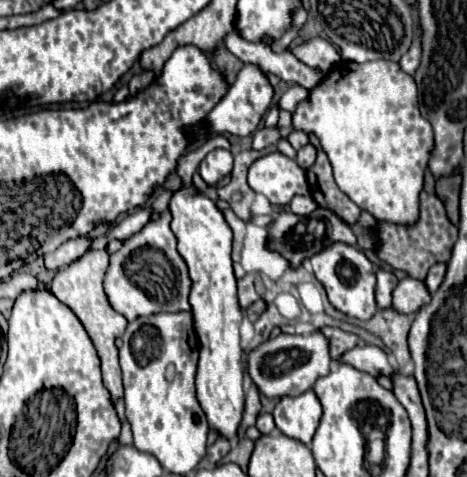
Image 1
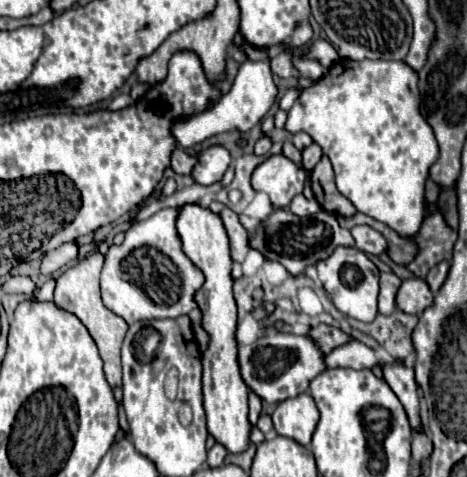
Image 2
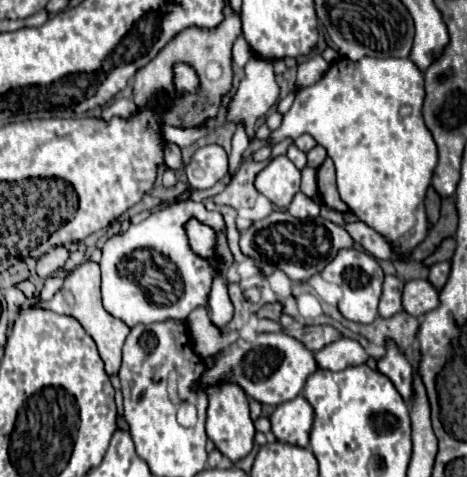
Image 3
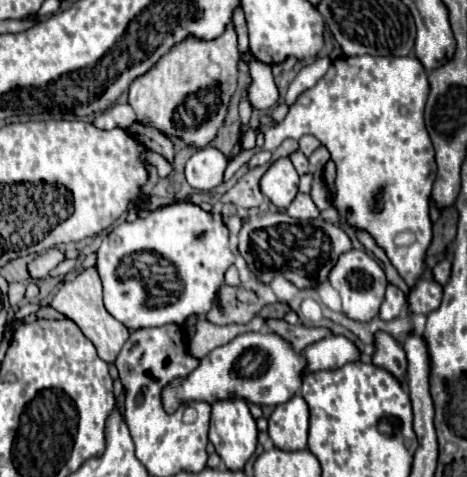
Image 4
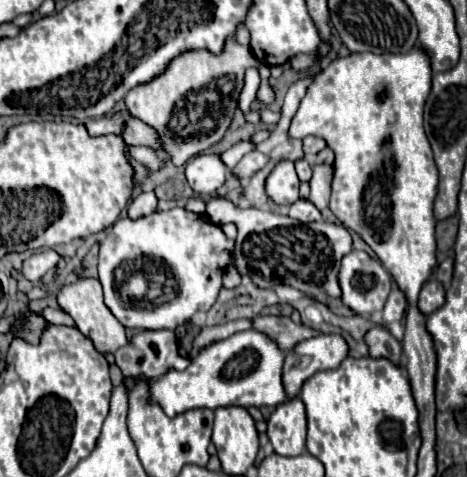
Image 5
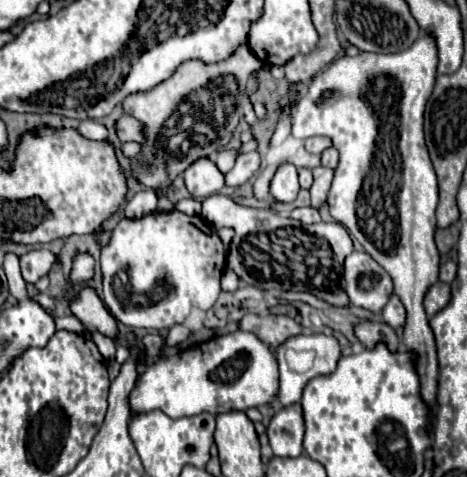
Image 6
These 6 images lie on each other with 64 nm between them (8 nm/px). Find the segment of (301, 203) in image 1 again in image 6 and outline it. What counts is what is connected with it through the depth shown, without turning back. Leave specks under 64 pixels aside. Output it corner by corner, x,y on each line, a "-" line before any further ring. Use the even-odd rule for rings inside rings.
312,206
294,208
294,210
290,212
290,216
292,216
292,218
296,218
296,220
300,220
300,222
304,222
304,224
314,224
314,222
320,222
320,212
318,212
316,208
312,208

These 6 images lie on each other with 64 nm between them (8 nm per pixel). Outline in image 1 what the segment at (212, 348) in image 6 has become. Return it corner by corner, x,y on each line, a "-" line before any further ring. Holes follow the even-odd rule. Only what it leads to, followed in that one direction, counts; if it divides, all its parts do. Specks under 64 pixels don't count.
314,332
308,336
290,336
280,334
276,338
270,338
268,342
260,344
246,356
248,374
258,386
262,394
268,398
280,398
280,396
298,396
306,390
310,390
318,378
326,376
330,372
330,342
322,332

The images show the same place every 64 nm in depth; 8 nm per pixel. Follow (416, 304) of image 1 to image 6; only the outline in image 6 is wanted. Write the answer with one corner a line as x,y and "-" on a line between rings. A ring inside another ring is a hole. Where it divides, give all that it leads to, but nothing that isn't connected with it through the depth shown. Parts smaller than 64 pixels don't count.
436,282
428,288
426,296
424,296
424,310
430,316
434,316
438,310
442,310
450,300
450,286
444,282

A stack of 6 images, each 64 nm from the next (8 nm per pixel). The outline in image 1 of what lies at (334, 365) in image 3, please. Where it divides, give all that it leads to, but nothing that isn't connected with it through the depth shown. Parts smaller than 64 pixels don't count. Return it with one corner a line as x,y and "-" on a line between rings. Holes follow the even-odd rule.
358,344
354,350
346,352
340,362
346,362
350,366
354,366
356,370
368,372
374,378
378,376
386,376
392,378
396,374
396,368
388,362
388,356
382,348
378,346
370,346
370,344

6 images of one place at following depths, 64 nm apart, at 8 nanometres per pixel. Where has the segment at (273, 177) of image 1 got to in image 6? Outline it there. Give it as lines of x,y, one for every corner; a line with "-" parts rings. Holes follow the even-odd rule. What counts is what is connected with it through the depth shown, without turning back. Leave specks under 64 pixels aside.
282,164
272,182
270,182
270,194
276,202
294,202
298,196
300,184
298,184
298,174
294,164

